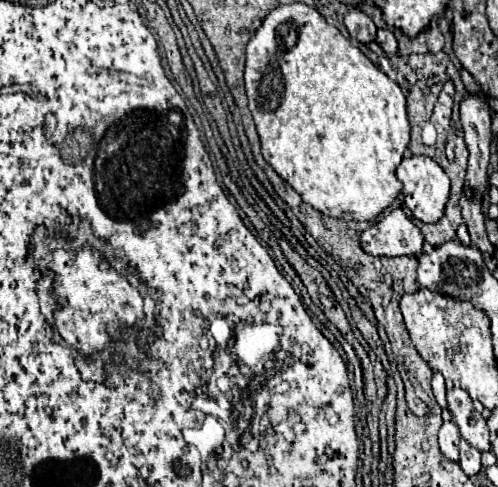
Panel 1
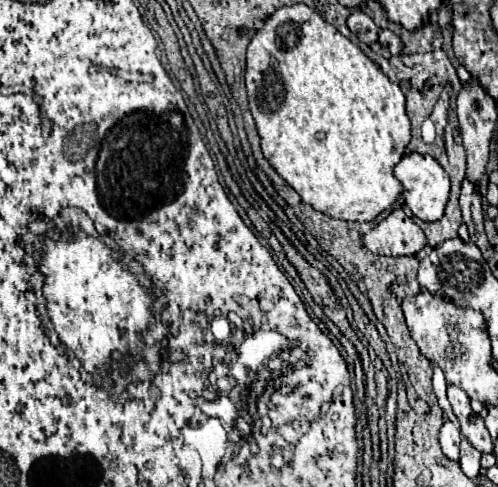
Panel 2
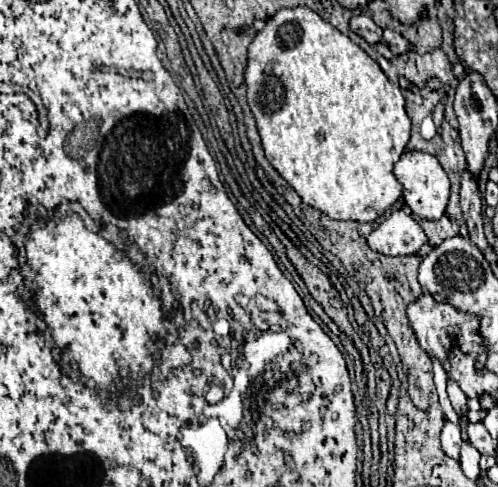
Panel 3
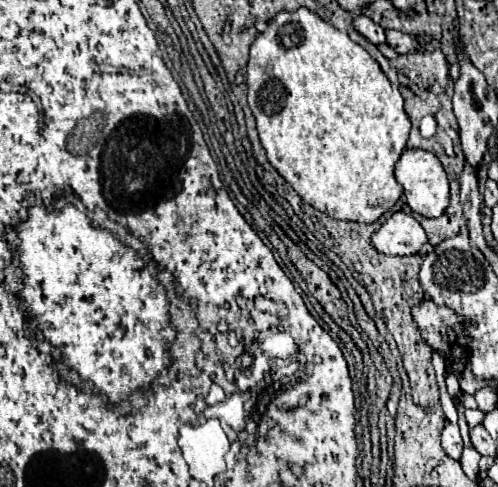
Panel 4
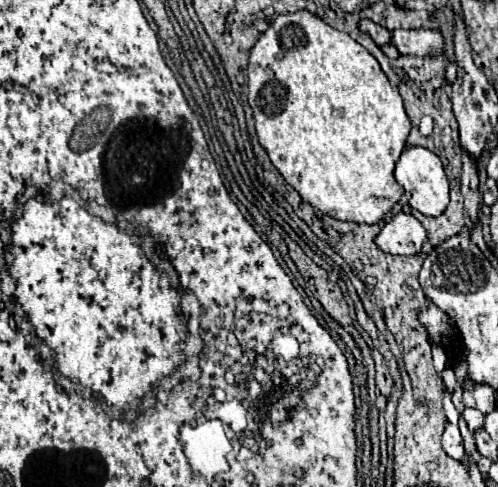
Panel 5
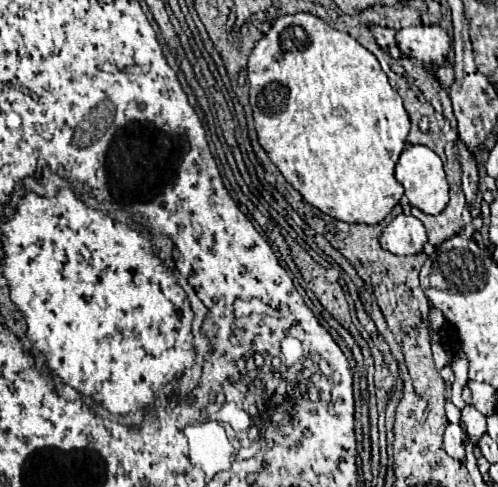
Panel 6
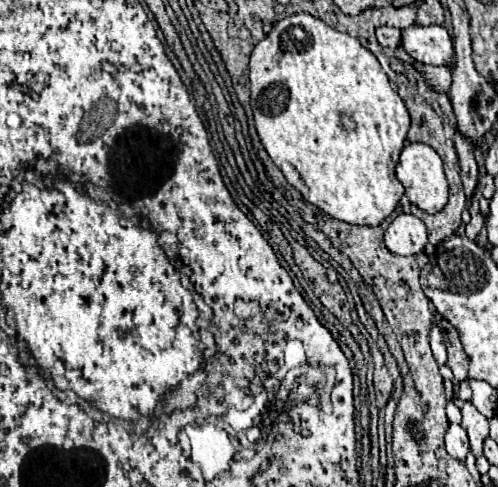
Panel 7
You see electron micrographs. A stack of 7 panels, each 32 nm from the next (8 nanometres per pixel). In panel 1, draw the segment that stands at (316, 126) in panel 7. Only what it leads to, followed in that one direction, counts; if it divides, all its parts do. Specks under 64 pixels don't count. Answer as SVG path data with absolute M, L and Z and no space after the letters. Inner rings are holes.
M286 4L274 8L264 20L262 26L254 32L246 46L246 94L248 94L248 108L252 112L260 144L262 144L262 156L264 160L276 170L280 178L284 178L300 196L306 204L310 204L314 210L342 218L342 220L374 220L382 210L386 210L396 196L402 192L402 184L396 178L396 168L402 162L402 156L408 148L410 142L410 122L408 122L408 112L406 112L406 96L402 94L400 86L392 82L382 70L378 70L370 58L366 58L360 48L356 48L348 38L340 34L340 30L332 24L326 22L326 18L312 6L308 4Z

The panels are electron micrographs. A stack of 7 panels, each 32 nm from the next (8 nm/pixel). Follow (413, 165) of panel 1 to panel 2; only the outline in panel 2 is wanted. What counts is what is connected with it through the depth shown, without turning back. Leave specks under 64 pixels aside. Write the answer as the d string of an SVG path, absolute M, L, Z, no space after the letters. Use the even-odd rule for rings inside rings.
M410 152L398 162L398 166L394 168L394 174L402 182L404 202L416 218L424 222L436 222L442 218L446 202L448 202L448 194L450 194L450 180L448 180L448 174L442 170L442 166L432 156Z

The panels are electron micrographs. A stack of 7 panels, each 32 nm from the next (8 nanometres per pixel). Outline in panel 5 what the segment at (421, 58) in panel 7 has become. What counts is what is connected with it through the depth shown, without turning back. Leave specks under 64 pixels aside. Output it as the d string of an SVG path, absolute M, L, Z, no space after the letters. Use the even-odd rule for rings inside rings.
M392 30L392 46L396 46L400 54L428 56L432 52L442 52L444 38L440 32L432 30Z

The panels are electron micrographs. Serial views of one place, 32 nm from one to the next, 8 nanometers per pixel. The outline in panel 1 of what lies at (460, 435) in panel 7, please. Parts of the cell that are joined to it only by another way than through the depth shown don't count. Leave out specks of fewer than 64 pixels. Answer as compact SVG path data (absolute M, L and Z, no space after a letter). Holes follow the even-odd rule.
M444 422L440 432L438 432L438 442L440 450L448 460L458 462L458 442L460 442L460 432L454 422Z

